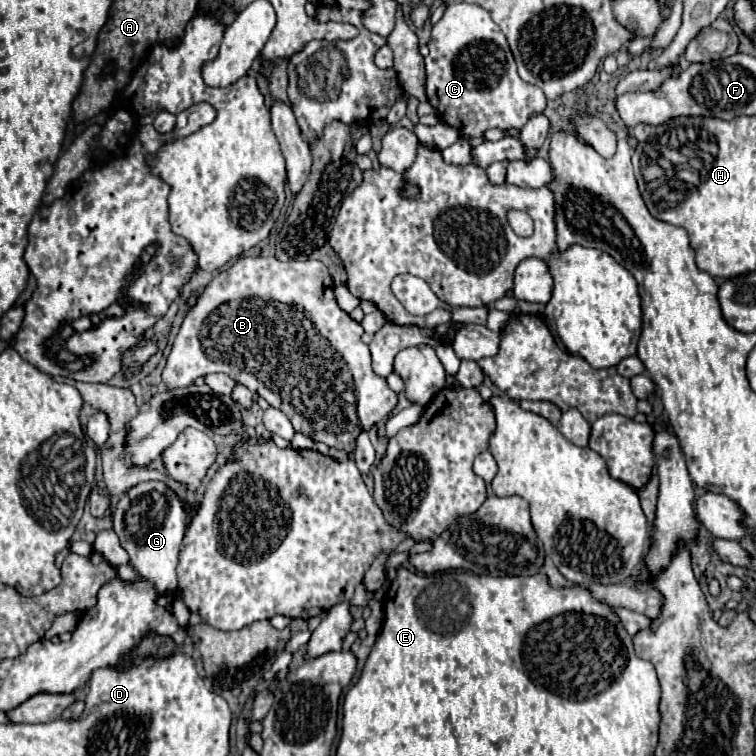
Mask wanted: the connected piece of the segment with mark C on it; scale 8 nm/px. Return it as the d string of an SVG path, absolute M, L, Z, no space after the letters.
M450 1L442 19L432 27L426 61L426 95L432 107L436 107L440 121L456 127L462 135L482 137L486 129L522 129L526 121L540 115L546 109L546 95L540 87L520 79L508 41L500 27L492 21L490 13L480 5Z

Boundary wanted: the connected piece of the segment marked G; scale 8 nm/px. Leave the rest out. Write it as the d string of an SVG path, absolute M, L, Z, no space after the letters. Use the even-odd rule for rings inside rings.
M160 481L138 483L114 503L112 509L112 529L120 539L120 545L130 555L130 565L138 577L150 581L160 593L174 591L176 583L176 565L182 537L188 527L188 513L178 501L176 493L170 491Z

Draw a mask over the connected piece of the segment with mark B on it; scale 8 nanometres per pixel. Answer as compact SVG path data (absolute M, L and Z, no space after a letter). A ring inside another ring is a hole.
M244 257L220 271L188 311L174 339L162 379L168 389L176 389L210 373L226 373L236 383L264 397L272 407L284 411L294 431L352 453L356 437L386 419L398 403L398 393L388 387L384 377L374 373L362 333L362 325L338 307L332 277L322 261L282 263L276 257Z

